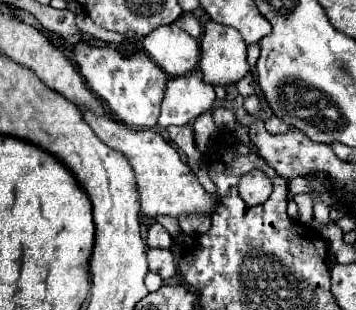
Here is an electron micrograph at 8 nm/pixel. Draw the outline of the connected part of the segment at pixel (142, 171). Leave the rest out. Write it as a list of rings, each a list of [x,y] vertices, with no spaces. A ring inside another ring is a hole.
[[[81,110],[85,122],[93,128],[93,132],[113,150],[121,152],[127,162],[131,164],[135,172],[135,188],[141,202],[141,212],[147,216],[159,216],[169,214],[175,218],[189,216],[189,214],[207,214],[217,206],[217,198],[209,196],[201,184],[197,182],[197,176],[189,166],[185,166],[179,158],[179,152],[173,144],[163,140],[163,136],[155,130],[129,130],[129,126],[121,126],[121,122],[113,122],[113,118],[97,116],[91,110]]]

